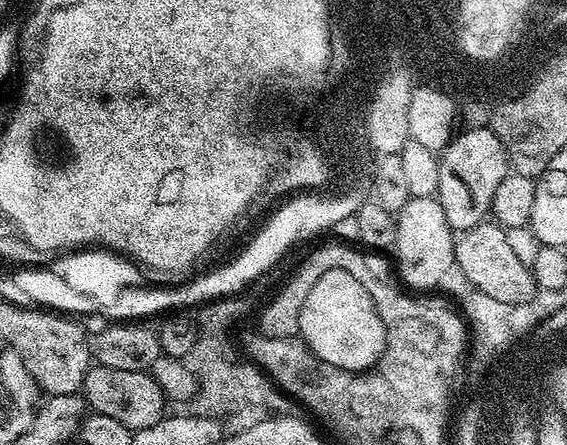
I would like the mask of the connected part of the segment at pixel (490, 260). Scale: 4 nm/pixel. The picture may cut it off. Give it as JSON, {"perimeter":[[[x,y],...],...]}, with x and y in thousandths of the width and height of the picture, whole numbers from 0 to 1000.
{"perimeter":[[[852,499],[813,524],[802,542],[801,587],[843,649],[878,681],[915,685],[938,656],[944,658],[935,602],[910,580],[898,555],[892,519],[877,501]]]}

